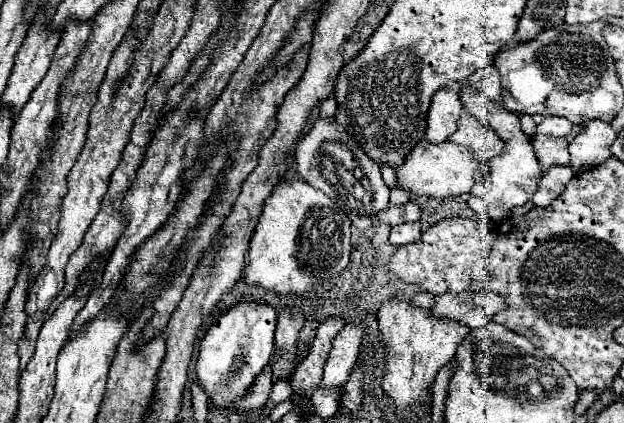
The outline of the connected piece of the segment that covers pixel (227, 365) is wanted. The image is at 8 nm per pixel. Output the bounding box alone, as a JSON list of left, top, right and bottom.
[197,302,277,406]

